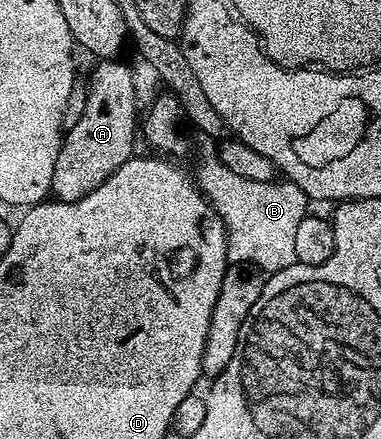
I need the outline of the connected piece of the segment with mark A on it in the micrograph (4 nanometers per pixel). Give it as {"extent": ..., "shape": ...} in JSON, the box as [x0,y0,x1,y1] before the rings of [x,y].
{"extent":[50,60,140,202],"shape":[[[102,60],[88,81],[84,112],[77,124],[65,131],[62,146],[56,156],[56,168],[50,185],[53,197],[60,202],[71,202],[88,196],[112,172],[128,159],[135,157],[134,133],[140,130],[138,94],[134,91],[134,74],[122,60]]]}

